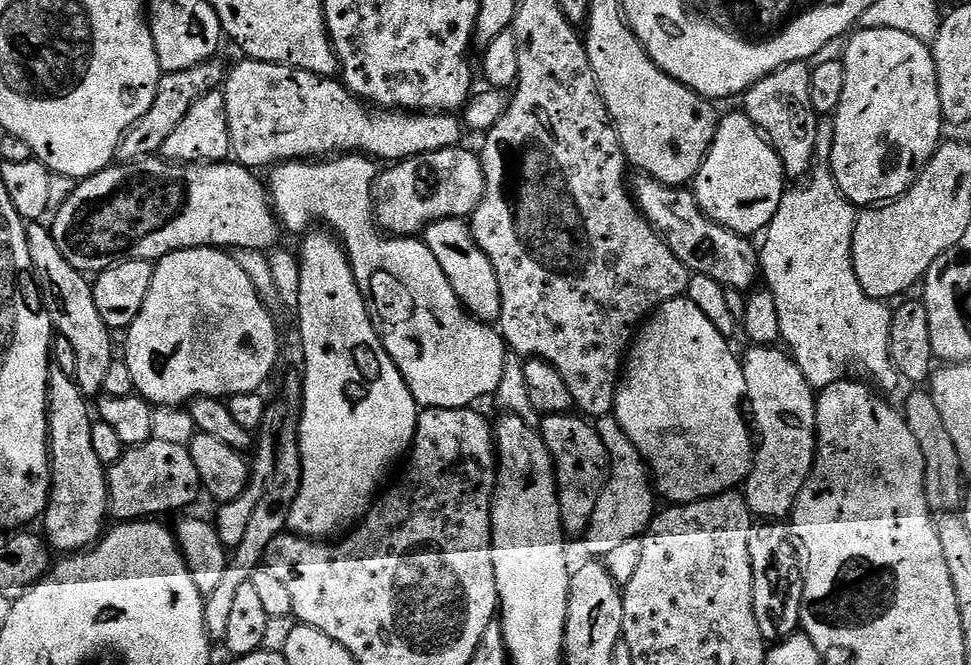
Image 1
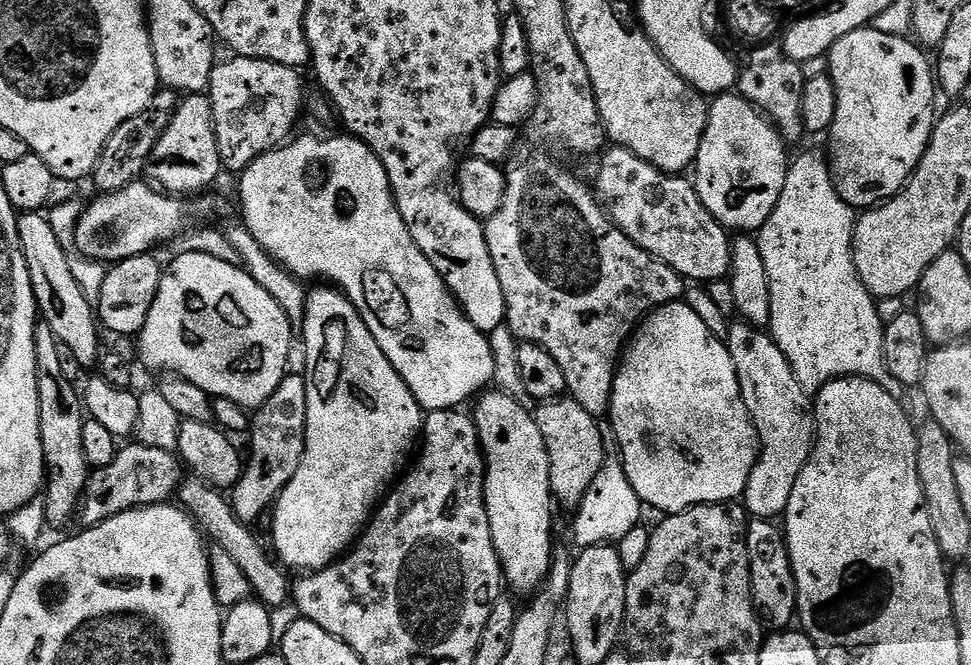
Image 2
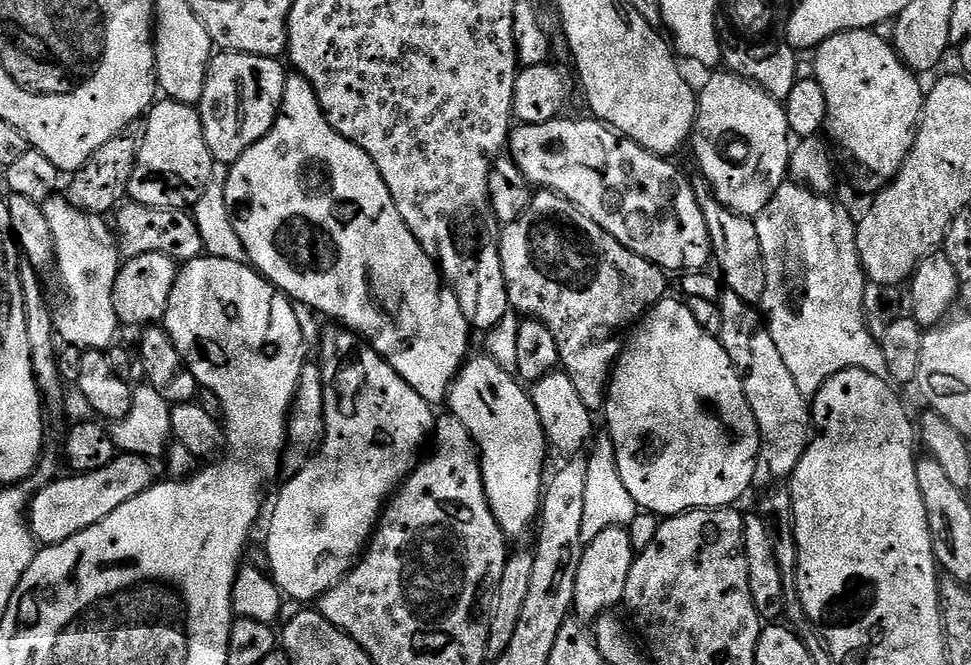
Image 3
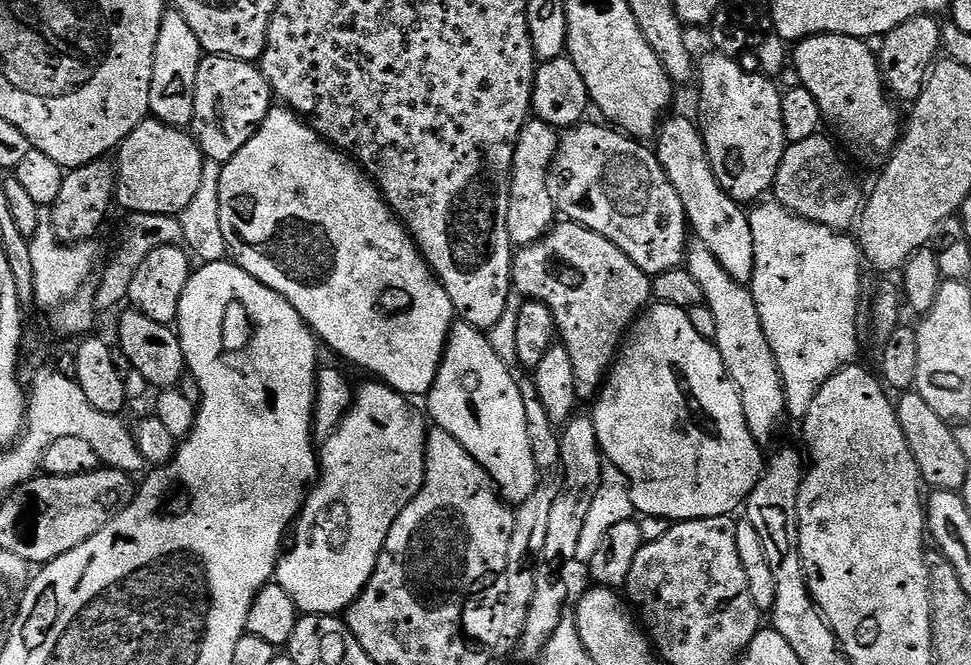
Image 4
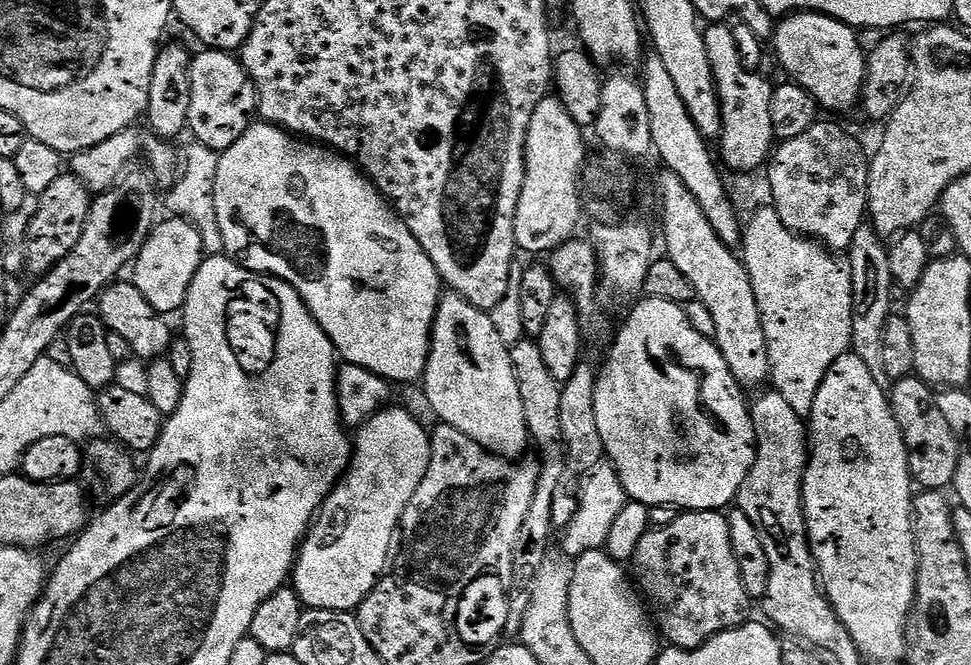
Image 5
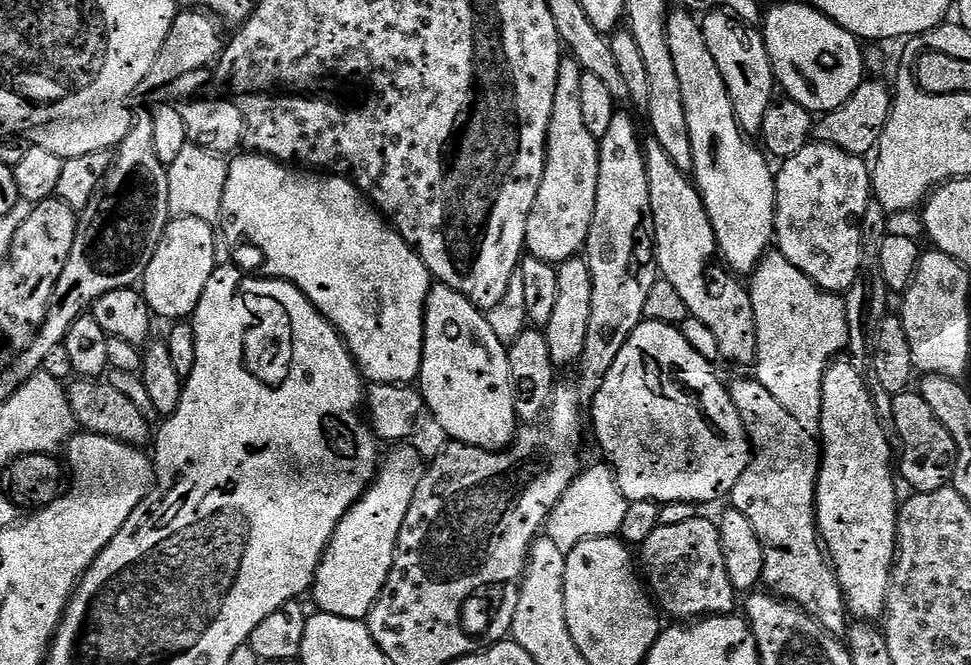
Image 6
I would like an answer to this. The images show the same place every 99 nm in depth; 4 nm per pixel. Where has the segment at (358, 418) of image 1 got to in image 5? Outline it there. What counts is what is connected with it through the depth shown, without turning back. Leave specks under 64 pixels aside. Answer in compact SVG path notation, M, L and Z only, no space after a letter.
M383 408L378 414L374 414L374 418L365 420L360 425L354 436L352 463L348 465L343 480L324 501L324 507L320 509L308 535L301 543L296 566L292 569L290 584L296 589L305 609L355 613L360 603L372 593L389 567L390 557L394 552L392 539L397 539L400 520L422 478L426 478L431 457L432 438L429 429L424 429L404 408Z

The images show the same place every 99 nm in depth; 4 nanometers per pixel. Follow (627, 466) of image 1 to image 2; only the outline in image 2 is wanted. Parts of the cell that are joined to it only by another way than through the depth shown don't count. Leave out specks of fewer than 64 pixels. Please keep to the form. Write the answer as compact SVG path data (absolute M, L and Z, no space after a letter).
M616 458L605 459L600 473L594 478L590 490L586 490L584 500L575 513L576 521L572 524L572 532L576 535L577 549L598 546L599 544L612 544L626 538L630 530L634 530L641 523L640 508L642 501L638 494L634 494L634 486L624 473L623 463Z

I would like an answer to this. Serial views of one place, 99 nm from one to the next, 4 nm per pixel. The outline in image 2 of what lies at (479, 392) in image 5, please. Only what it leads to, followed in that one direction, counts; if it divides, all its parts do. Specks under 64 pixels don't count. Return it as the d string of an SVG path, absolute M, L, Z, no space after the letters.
M488 390L475 404L474 419L480 435L480 447L484 450L484 505L490 518L494 550L500 559L507 587L509 584L513 593L532 594L544 583L554 559L554 497L546 442L542 438L542 430L538 430L535 415L512 396L499 390Z

